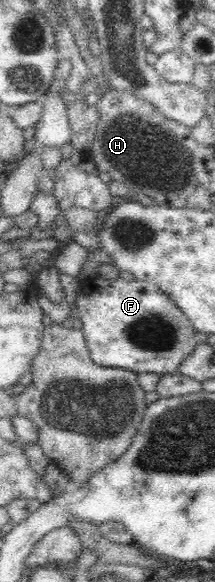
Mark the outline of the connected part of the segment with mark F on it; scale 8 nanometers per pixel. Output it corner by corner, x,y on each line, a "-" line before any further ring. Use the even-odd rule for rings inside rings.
99,277
86,280
74,307
79,310
82,334
90,358
101,367
116,367
137,374
174,374
179,372
184,359
193,353
198,344
198,335
189,318
179,306
152,283
122,278
106,281

